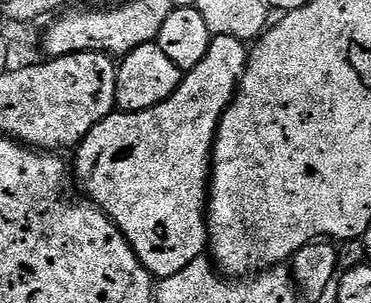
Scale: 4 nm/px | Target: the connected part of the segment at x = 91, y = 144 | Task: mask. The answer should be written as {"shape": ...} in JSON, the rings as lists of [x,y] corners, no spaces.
{"shape":[[[215,36],[206,57],[202,57],[202,61],[198,61],[198,65],[194,65],[194,69],[186,72],[181,78],[178,89],[174,89],[174,93],[169,99],[154,105],[148,111],[120,111],[107,115],[101,123],[94,125],[94,129],[90,129],[90,133],[86,133],[84,140],[75,148],[75,182],[77,179],[81,189],[85,191],[83,194],[87,196],[90,202],[99,211],[106,213],[106,217],[110,217],[110,221],[114,221],[114,225],[118,225],[118,229],[134,249],[138,261],[142,261],[142,265],[151,273],[153,280],[159,281],[166,277],[174,277],[174,273],[182,273],[182,269],[186,269],[186,265],[190,265],[190,261],[199,259],[205,254],[208,245],[208,189],[212,174],[212,146],[216,140],[216,130],[220,124],[220,118],[224,116],[226,109],[232,104],[232,98],[235,97],[236,89],[240,85],[240,78],[244,75],[244,70],[248,64],[248,53],[249,48],[241,40],[235,39],[234,36]]]}

